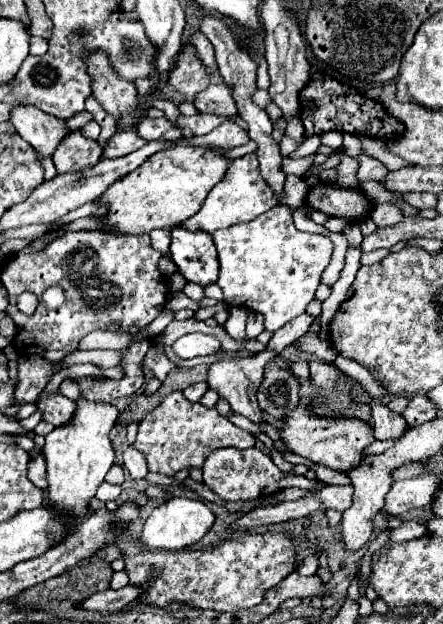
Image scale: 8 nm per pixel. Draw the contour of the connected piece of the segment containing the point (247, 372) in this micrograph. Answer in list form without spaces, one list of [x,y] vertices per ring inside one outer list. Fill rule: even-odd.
[[[264,350],[264,352],[252,354],[252,356],[246,356],[246,358],[236,358],[236,360],[230,358],[230,356],[220,358],[220,360],[212,362],[208,366],[208,386],[212,390],[216,390],[222,398],[226,398],[236,414],[242,414],[242,416],[246,416],[246,418],[250,418],[254,422],[260,422],[260,420],[264,420],[264,416],[262,416],[262,410],[260,410],[260,406],[256,402],[256,388],[262,382],[264,364],[274,356],[276,356],[276,352]]]

